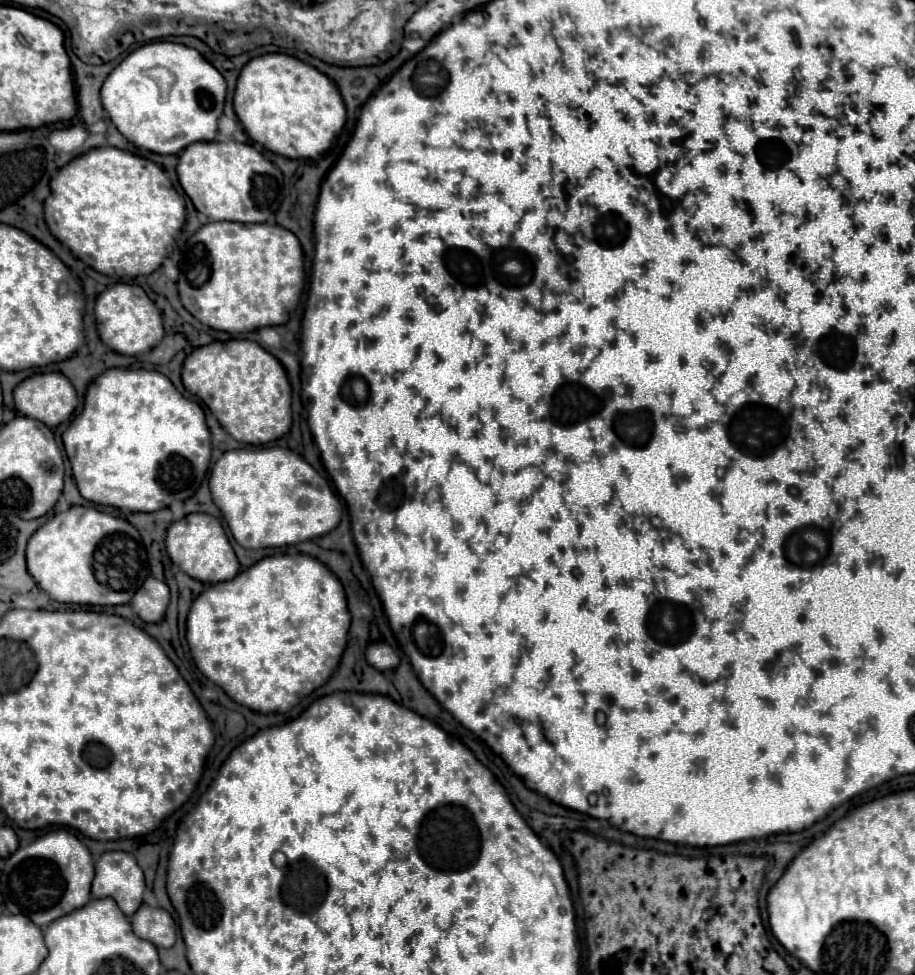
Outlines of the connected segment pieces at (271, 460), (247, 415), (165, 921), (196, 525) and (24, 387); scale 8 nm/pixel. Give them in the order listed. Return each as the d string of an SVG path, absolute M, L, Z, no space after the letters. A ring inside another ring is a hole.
M283 447L235 449L213 465L209 489L235 541L245 549L295 545L329 533L341 521L341 503L301 455Z
M229 339L225 343L213 341L209 345L197 347L183 361L181 381L189 393L197 395L209 407L209 411L217 417L217 421L223 425L223 429L241 443L265 445L265 443L271 443L271 441L277 441L279 437L283 437L291 427L291 421L293 421L291 419L291 385L289 385L287 371L269 351L265 351L255 341Z
M143 903L131 917L131 925L137 937L151 941L157 947L171 947L177 937L177 927L171 915L161 907Z
M189 513L183 519L175 521L167 529L167 553L171 561L189 577L203 581L203 583L219 583L229 581L239 571L239 561L233 553L233 547L217 521L217 517L207 513Z
M57 371L35 373L23 379L15 391L15 407L19 413L57 427L67 421L77 407L77 393L71 381Z

